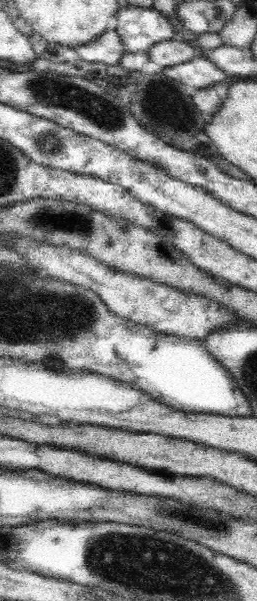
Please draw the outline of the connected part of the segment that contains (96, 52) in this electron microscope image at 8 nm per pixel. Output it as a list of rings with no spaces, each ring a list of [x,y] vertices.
[[[114,27],[104,31],[100,37],[96,37],[90,43],[74,47],[78,53],[80,61],[90,61],[90,63],[106,63],[106,65],[118,65],[122,55],[126,53],[124,43]]]

